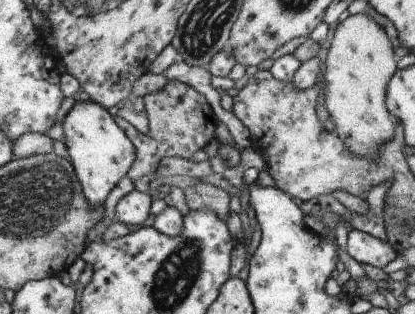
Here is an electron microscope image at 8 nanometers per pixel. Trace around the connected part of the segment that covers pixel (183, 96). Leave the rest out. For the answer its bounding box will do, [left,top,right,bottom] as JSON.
[113,80,219,180]

